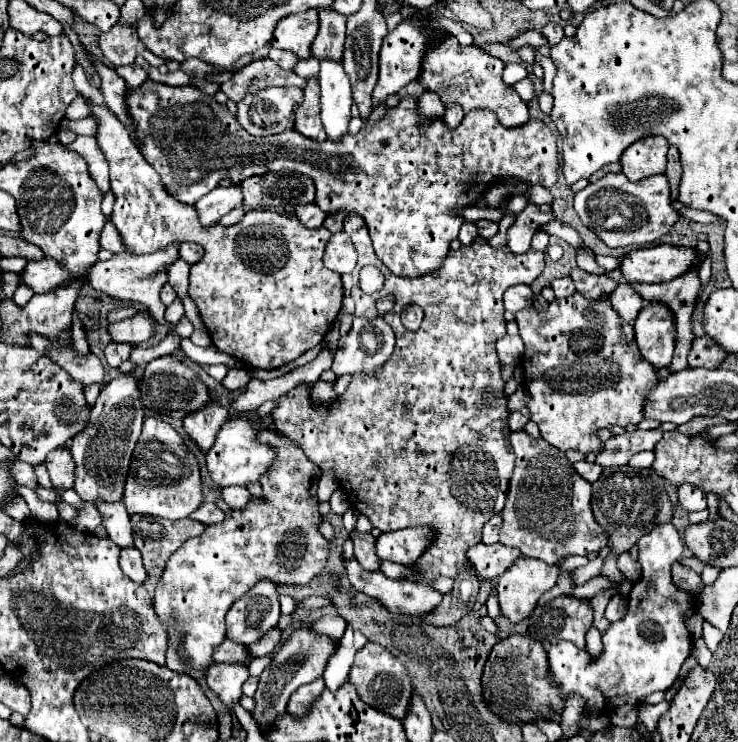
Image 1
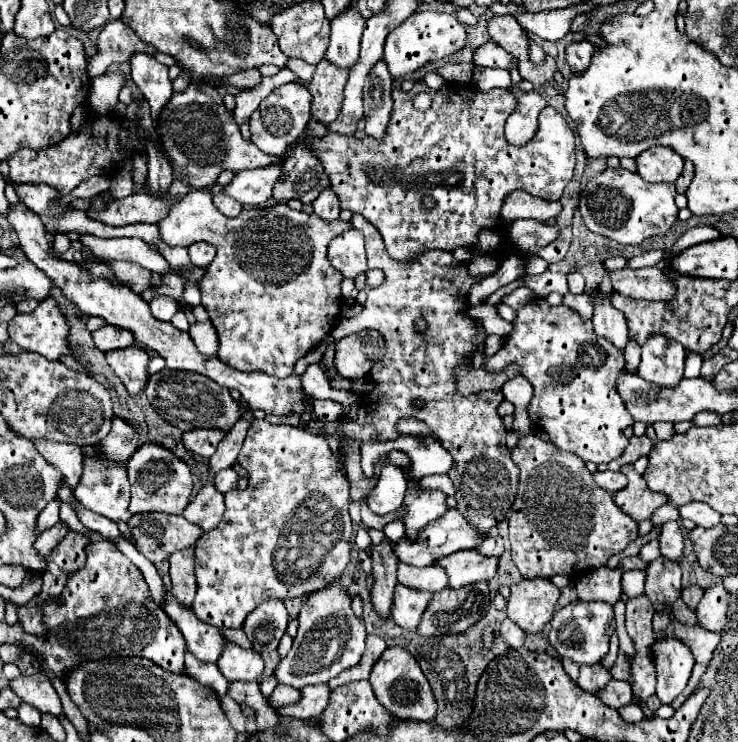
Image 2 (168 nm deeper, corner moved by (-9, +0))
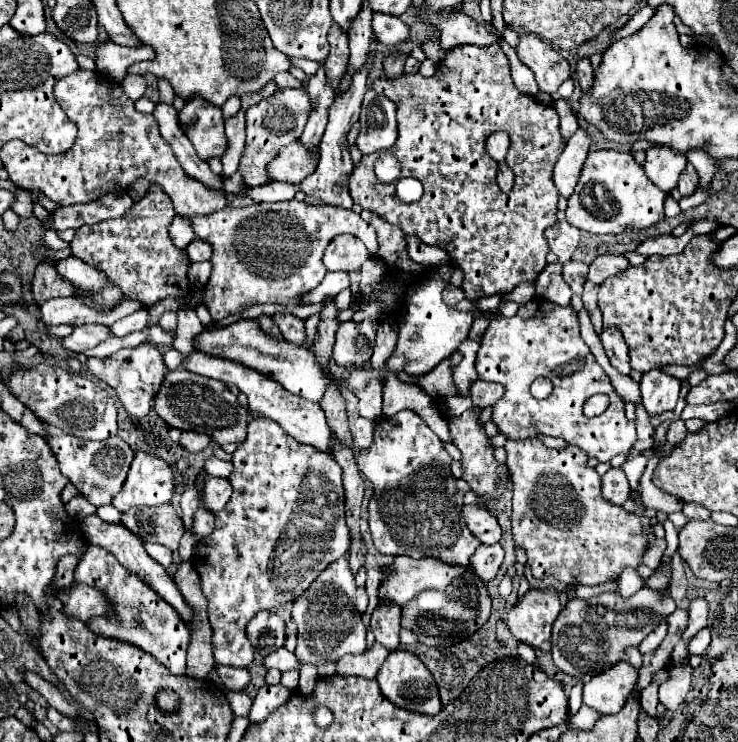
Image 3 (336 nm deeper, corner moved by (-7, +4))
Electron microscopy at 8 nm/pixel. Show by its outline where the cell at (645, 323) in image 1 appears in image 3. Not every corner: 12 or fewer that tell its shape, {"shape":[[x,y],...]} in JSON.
{"shape":[[661,368],[643,372],[641,396],[649,414],[673,410],[681,380]]}

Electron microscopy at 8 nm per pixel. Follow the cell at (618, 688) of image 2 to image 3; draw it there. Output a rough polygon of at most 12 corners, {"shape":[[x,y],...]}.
{"shape":[[621,662],[585,682],[583,704],[603,714],[625,706],[637,670]]}

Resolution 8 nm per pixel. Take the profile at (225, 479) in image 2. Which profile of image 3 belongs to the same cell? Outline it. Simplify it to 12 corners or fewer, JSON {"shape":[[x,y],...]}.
{"shape":[[209,476],[205,506],[219,512],[231,498],[227,478]]}

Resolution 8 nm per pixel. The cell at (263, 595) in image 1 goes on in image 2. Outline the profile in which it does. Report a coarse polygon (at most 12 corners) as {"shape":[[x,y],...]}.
{"shape":[[275,598],[247,616],[243,630],[257,652],[277,650],[287,630]]}

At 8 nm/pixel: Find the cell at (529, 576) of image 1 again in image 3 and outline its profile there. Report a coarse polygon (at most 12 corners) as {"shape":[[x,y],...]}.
{"shape":[[529,588],[507,614],[511,634],[533,648],[561,612],[555,588]]}

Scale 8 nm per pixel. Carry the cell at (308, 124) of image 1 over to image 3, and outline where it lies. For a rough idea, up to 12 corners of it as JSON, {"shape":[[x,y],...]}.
{"shape":[[331,28],[331,50],[323,62],[329,86],[337,90],[349,66],[347,36]]}

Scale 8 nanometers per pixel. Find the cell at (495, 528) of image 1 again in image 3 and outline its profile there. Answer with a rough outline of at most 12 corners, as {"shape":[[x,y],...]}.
{"shape":[[481,544],[471,568],[481,580],[495,578],[503,562],[501,544]]}

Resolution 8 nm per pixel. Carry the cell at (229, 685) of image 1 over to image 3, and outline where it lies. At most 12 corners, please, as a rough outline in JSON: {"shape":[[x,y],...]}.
{"shape":[[269,418],[193,564],[216,664],[349,552],[343,472]]}

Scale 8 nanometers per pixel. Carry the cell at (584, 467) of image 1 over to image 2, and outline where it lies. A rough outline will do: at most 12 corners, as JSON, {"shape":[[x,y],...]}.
{"shape":[[595,472],[595,482],[615,494],[627,486],[621,472]]}

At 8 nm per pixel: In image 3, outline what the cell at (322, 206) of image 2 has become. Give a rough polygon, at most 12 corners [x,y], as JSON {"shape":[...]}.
{"shape":[[377,36],[349,92],[335,96],[317,170],[299,184],[323,204],[351,208],[347,132],[359,120]]}

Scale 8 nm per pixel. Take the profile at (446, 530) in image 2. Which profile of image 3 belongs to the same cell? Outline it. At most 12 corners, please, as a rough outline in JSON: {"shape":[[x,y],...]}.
{"shape":[[465,506],[469,532],[483,544],[499,542],[497,520],[481,506]]}

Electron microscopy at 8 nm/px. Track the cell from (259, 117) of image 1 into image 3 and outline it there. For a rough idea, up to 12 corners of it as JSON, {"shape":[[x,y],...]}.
{"shape":[[303,88],[275,90],[247,110],[239,172],[269,182],[265,166],[297,140],[311,100]]}

